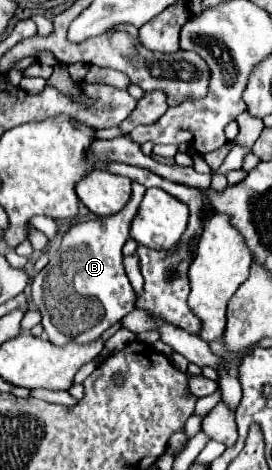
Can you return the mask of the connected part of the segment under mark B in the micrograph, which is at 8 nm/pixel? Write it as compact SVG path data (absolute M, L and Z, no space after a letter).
M133 183L133 197L119 215L73 225L63 235L57 253L33 277L31 301L41 311L41 325L53 345L63 347L67 343L91 343L135 309L137 295L125 275L121 249L129 239L131 221L139 211L143 193L145 187Z

